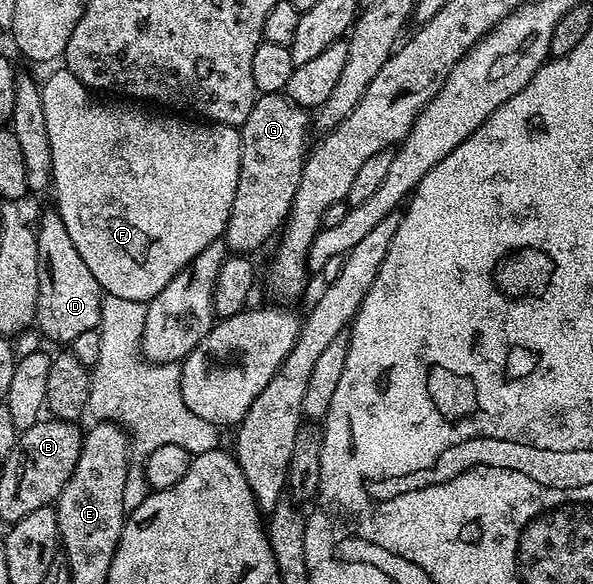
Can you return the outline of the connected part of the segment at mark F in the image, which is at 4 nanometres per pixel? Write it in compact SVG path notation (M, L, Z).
M58 66L55 72L50 72L40 84L42 101L44 102L44 122L48 122L48 142L52 146L52 197L56 203L56 210L68 226L68 238L72 238L72 246L80 250L80 258L84 258L88 270L96 278L96 282L102 287L103 293L116 298L128 298L129 300L141 300L149 302L184 266L188 266L213 240L223 239L228 222L228 214L232 210L232 198L236 198L236 182L240 178L240 150L242 149L242 133L238 128L230 128L227 124L215 124L213 122L199 122L194 118L183 118L178 114L162 114L157 116L154 111L146 106L139 106L134 102L117 104L114 98L99 98L91 89L76 78L64 66Z

